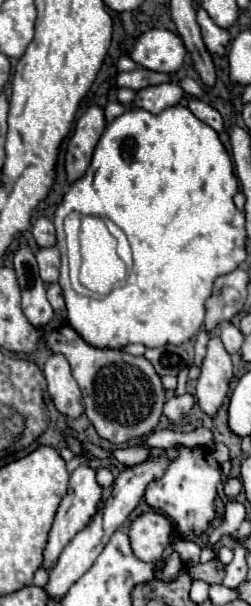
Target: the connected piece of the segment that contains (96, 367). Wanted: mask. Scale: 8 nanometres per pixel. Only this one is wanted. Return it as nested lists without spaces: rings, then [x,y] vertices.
[[[69,325],[53,329],[45,341],[53,353],[63,353],[71,363],[73,377],[79,383],[79,389],[83,393],[85,415],[89,417],[89,421],[93,423],[93,427],[103,439],[111,443],[127,443],[131,439],[145,439],[145,435],[155,431],[165,405],[165,389],[161,385],[161,377],[157,375],[157,371],[153,371],[153,365],[145,357],[123,353],[123,349],[97,349],[85,343]]]

